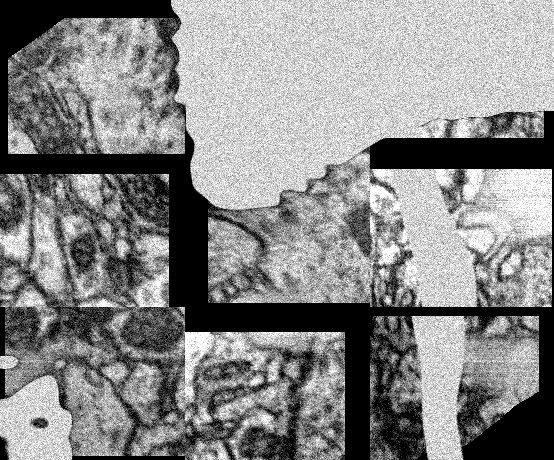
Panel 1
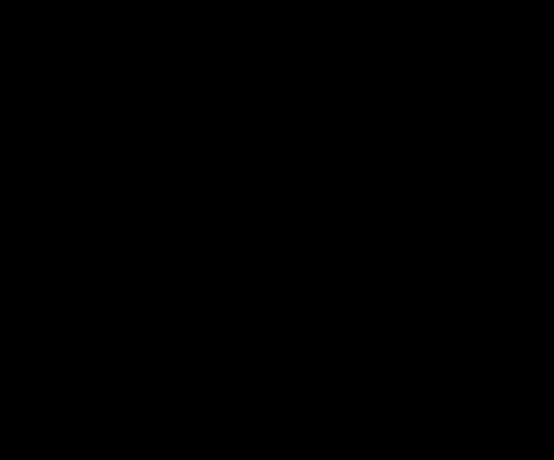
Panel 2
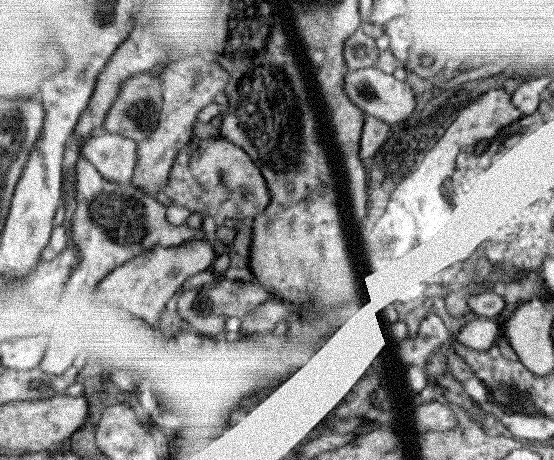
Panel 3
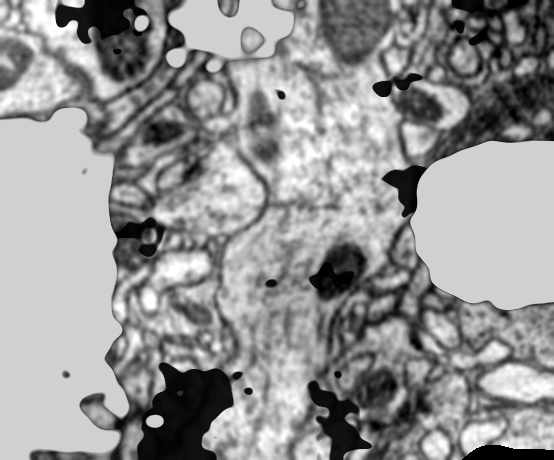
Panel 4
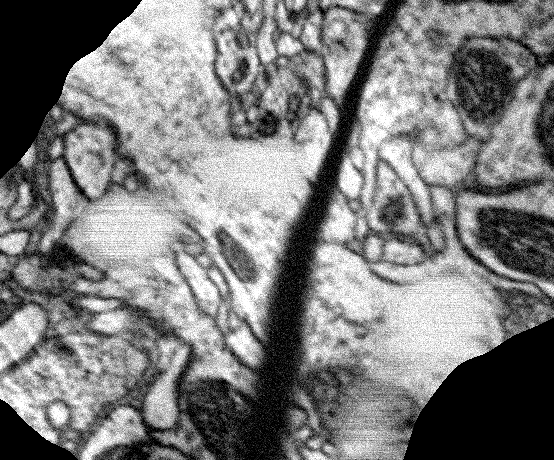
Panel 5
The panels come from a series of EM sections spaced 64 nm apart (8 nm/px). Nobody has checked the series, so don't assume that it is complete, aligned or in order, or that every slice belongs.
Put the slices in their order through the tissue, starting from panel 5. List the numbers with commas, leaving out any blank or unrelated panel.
5, 4, 1, 3

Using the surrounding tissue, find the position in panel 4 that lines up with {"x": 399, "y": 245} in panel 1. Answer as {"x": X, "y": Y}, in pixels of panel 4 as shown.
{"x": 386, "y": 297}

